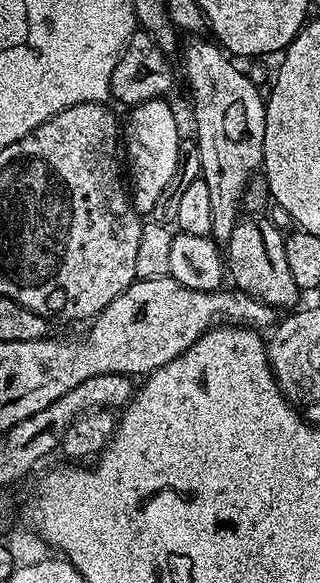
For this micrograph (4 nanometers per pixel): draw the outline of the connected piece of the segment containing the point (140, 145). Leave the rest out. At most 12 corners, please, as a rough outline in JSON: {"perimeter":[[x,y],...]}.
{"perimeter":[[162,99],[123,121],[131,200],[152,214],[181,162],[183,134]]}

